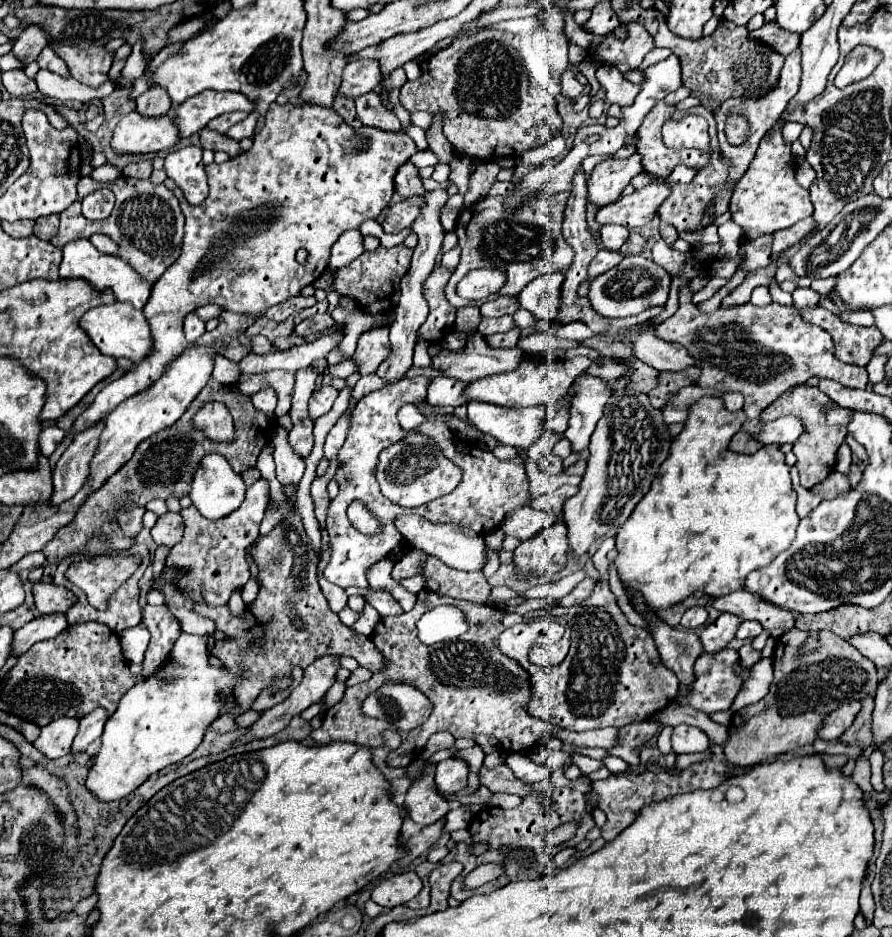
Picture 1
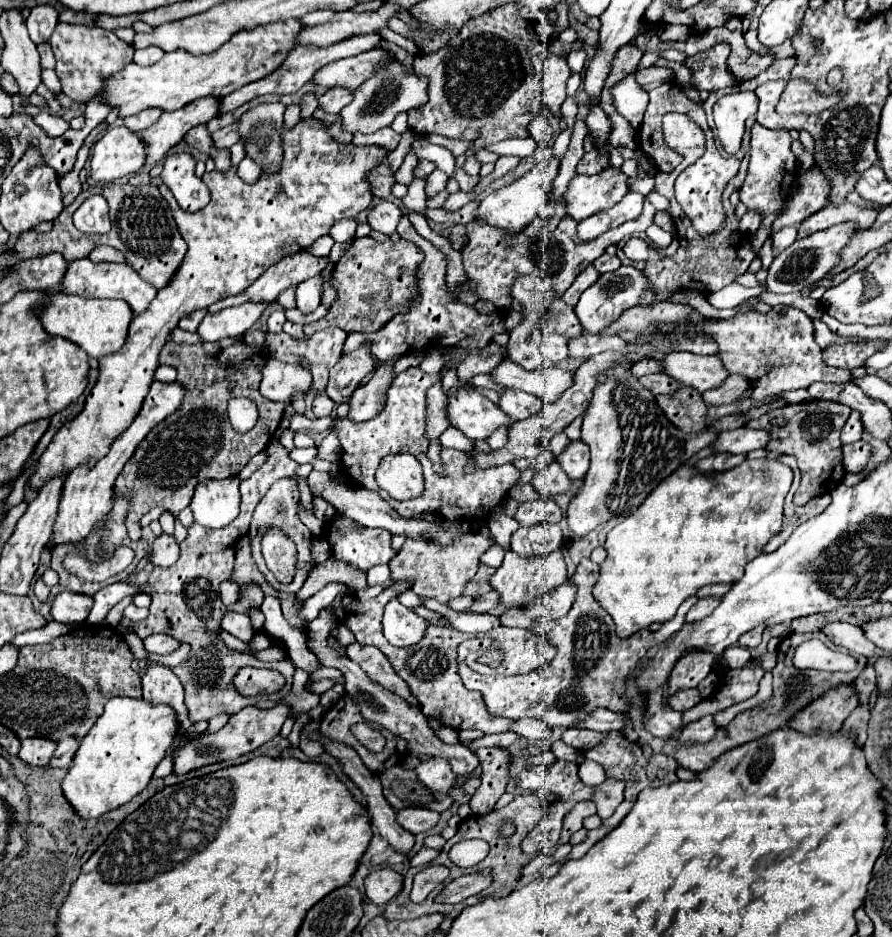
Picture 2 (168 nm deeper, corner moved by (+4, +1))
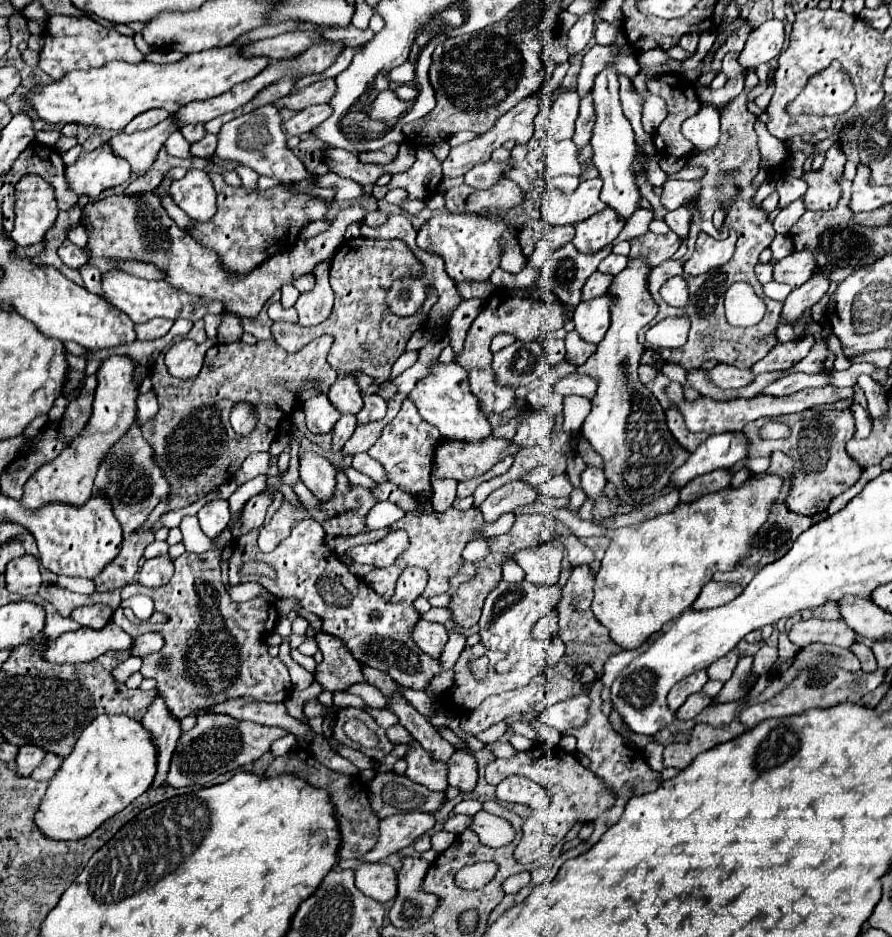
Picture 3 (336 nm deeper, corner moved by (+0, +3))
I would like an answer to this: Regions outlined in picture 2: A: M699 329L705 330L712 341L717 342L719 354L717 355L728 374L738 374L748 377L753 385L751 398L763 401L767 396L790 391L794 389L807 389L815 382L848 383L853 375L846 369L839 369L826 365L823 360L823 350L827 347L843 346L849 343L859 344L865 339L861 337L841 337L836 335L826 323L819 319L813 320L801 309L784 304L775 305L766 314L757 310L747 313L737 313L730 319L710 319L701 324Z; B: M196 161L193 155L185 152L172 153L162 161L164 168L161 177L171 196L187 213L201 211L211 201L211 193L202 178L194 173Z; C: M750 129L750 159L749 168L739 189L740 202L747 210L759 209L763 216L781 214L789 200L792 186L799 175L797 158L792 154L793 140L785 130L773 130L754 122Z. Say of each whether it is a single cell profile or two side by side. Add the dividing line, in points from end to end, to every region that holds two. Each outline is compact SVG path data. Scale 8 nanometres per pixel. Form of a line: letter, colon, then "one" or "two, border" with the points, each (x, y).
A: two, border (813, 320), (812, 331), (814, 340), (822, 350)
B: one
C: one

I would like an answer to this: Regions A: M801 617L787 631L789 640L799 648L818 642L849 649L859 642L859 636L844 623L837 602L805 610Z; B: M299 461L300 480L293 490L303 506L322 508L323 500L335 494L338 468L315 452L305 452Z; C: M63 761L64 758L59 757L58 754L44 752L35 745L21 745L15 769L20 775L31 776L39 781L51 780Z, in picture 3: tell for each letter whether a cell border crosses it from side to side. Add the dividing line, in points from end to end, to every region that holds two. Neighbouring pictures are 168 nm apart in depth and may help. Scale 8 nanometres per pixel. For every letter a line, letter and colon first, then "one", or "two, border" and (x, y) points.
A: two, border (802, 620), (810, 617), (842, 620)
B: two, border (300, 480), (310, 491), (321, 502)
C: two, border (47, 752), (31, 773), (31, 776)

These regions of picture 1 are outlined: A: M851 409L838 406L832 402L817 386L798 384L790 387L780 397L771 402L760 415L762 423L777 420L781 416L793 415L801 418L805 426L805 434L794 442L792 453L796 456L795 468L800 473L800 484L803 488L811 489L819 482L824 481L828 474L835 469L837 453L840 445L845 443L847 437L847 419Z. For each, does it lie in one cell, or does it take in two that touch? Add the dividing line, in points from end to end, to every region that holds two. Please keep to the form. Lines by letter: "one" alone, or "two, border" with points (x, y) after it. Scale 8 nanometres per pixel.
A: one

